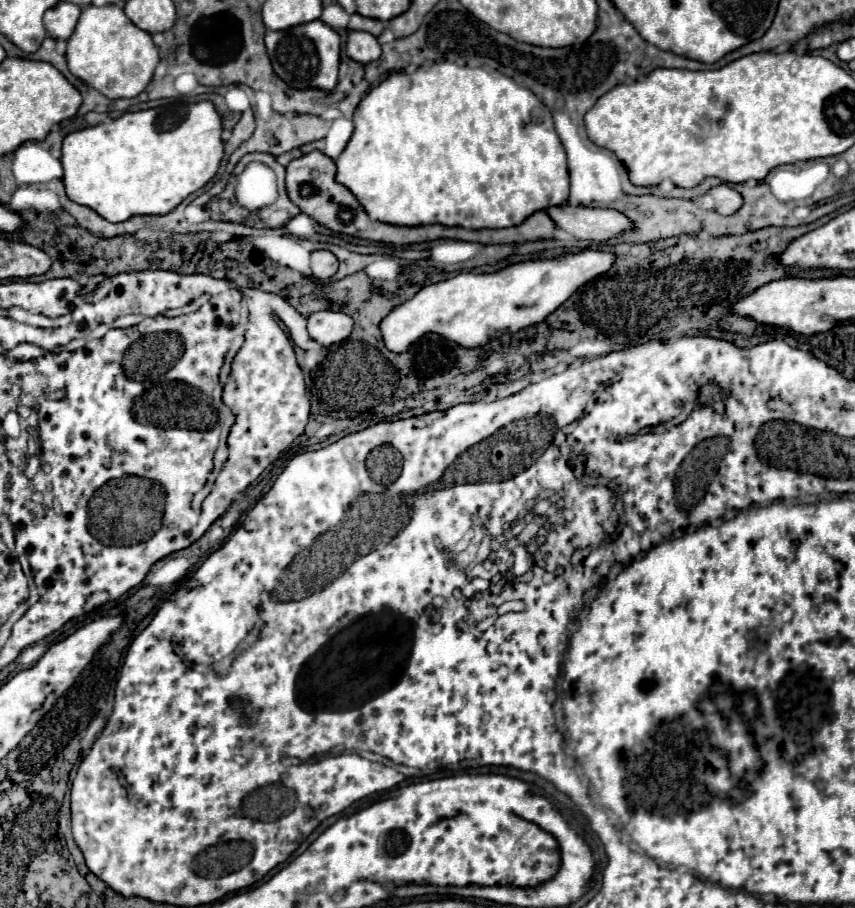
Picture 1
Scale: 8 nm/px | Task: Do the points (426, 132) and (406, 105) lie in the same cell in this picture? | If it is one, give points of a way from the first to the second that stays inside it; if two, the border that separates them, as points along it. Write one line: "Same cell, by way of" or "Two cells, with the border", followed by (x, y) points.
Same cell, by way of (410, 123)

